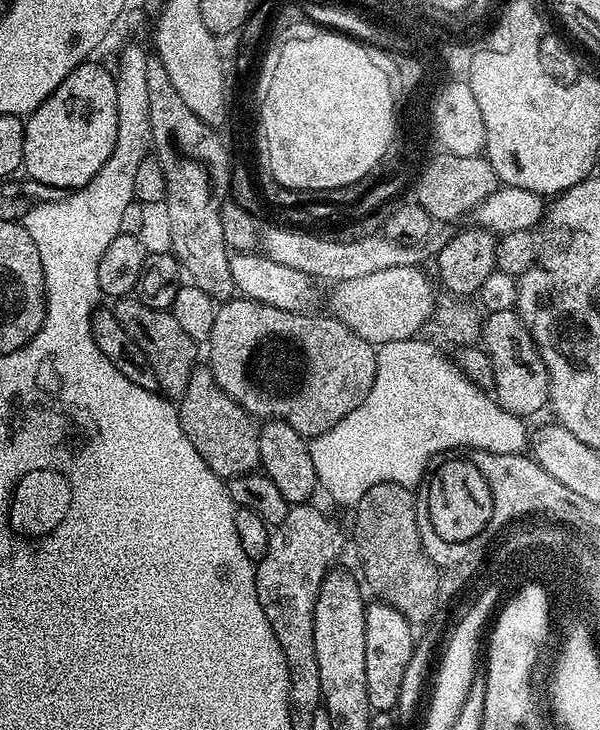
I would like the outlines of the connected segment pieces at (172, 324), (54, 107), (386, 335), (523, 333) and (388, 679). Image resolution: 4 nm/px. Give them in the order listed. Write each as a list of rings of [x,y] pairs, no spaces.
[[[135,298],[117,299],[114,304],[114,311],[122,330],[126,330],[126,334],[138,346],[138,350],[142,350],[142,354],[146,354],[146,362],[150,366],[150,370],[154,370],[156,375],[157,389],[167,399],[179,402],[186,394],[186,386],[190,386],[190,378],[198,367],[198,361],[196,361],[197,341],[192,340],[190,334],[186,334],[186,330],[182,330],[182,326],[178,326],[178,318],[174,318],[171,311],[151,308],[142,303],[141,300]]]
[[[85,62],[70,70],[63,82],[27,117],[22,168],[29,180],[37,180],[55,190],[75,190],[90,183],[94,174],[106,166],[106,158],[110,158],[117,138],[118,94],[115,75],[103,63]]]
[[[415,264],[390,266],[390,270],[378,270],[363,278],[350,278],[350,282],[335,285],[331,289],[331,315],[373,346],[413,339],[419,333],[416,331],[427,320],[433,319],[438,307],[438,292],[432,289],[433,277],[428,277],[422,269]]]
[[[515,310],[489,312],[482,320],[482,347],[493,364],[494,399],[510,414],[528,418],[531,412],[545,411],[549,403],[550,378],[534,338]]]
[[[383,602],[369,603],[364,609],[364,617],[366,618],[366,698],[370,698],[373,712],[392,712],[395,704],[400,704],[402,700],[403,678],[406,676],[406,668],[413,652],[413,625],[408,623],[408,619],[397,608]]]

